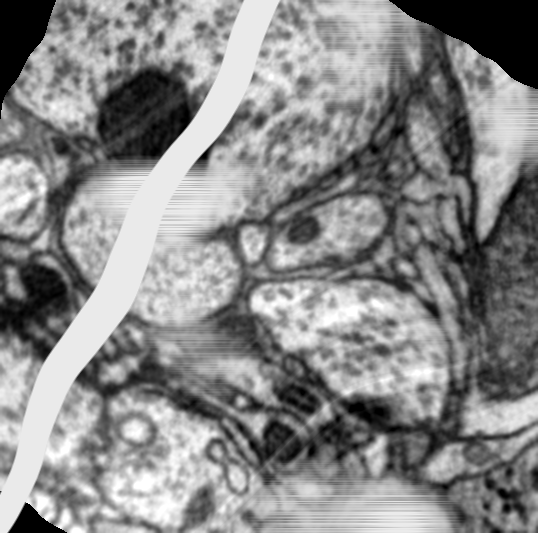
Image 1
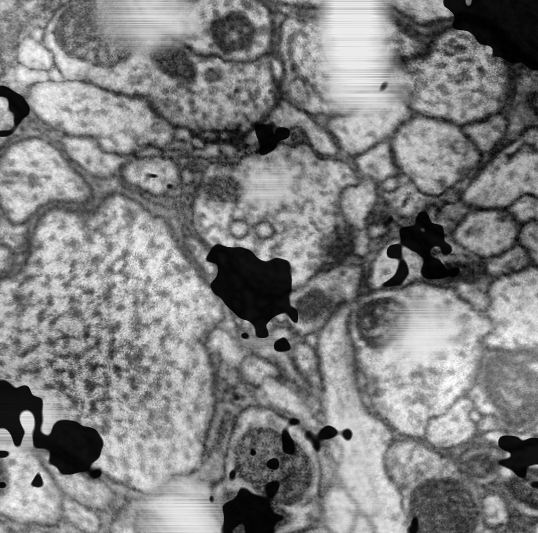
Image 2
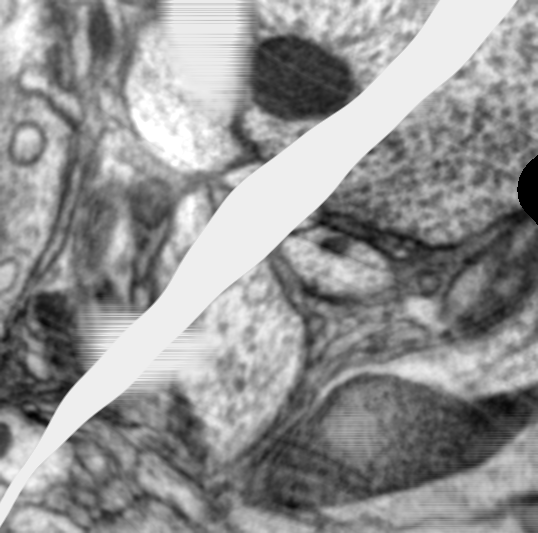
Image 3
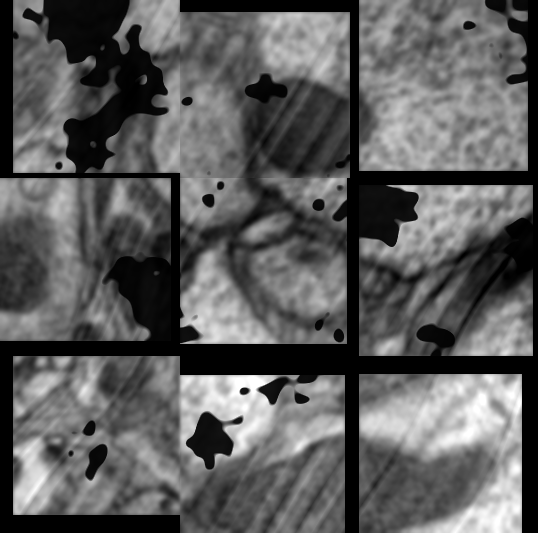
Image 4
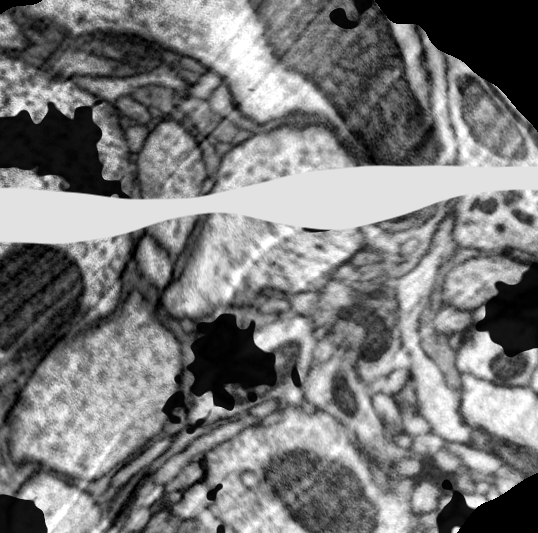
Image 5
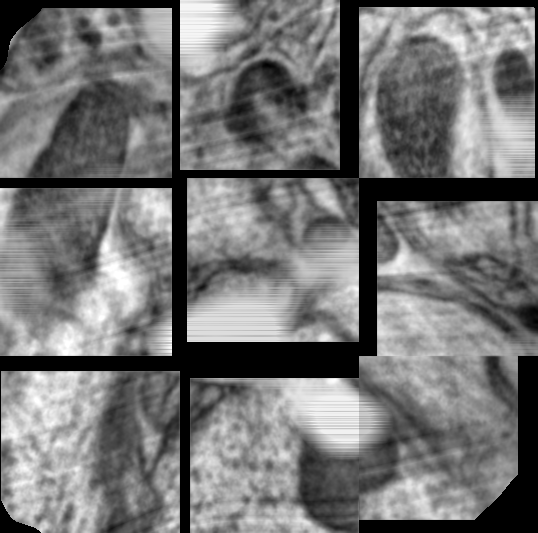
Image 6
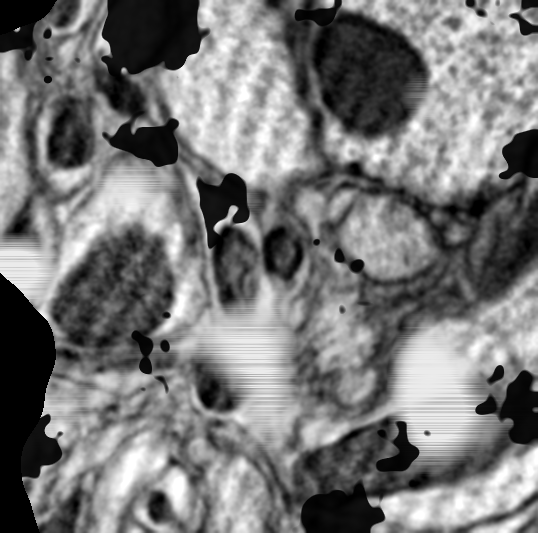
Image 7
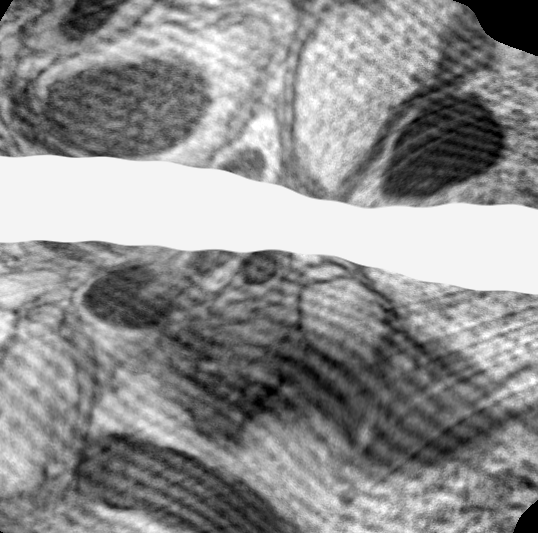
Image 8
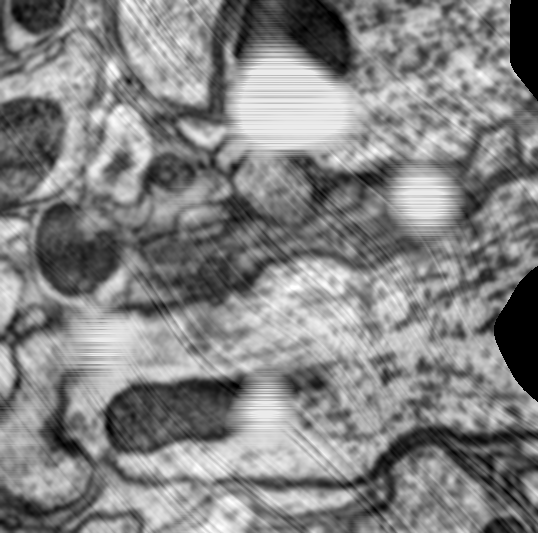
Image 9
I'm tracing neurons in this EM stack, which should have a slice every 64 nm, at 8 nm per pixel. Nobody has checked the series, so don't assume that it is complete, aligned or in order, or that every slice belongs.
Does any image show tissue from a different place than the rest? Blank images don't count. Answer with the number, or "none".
2

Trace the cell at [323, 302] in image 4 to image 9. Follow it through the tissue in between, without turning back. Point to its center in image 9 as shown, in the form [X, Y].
[272, 184]

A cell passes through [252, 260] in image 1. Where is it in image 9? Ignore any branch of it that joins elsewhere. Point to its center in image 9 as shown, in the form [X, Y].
[235, 150]

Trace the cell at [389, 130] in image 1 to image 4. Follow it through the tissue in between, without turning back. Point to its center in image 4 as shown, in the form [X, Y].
[402, 291]

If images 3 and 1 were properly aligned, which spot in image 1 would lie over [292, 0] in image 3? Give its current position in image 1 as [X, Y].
[68, 86]

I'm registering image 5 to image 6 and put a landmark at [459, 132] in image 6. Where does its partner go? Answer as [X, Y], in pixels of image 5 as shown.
[288, 531]

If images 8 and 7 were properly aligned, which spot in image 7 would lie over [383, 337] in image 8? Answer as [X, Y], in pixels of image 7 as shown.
[426, 228]

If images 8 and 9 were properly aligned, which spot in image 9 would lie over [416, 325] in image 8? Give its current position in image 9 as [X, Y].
[338, 165]

